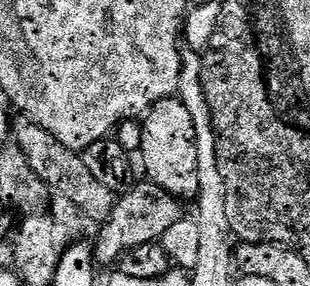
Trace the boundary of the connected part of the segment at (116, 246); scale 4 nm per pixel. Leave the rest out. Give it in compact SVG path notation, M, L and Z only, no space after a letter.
M137 180L132 188L119 194L110 219L99 226L100 238L94 241L94 260L97 266L115 266L121 257L134 251L134 247L161 241L166 231L174 227L174 223L185 220L186 213L180 205L183 205L181 198L162 191L162 187L152 181Z

